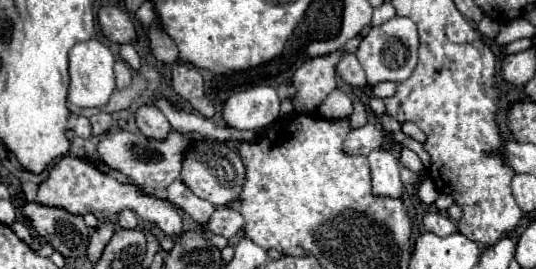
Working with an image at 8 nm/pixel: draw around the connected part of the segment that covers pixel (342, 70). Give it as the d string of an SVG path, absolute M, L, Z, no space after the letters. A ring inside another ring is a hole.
M344 53L336 65L336 71L338 75L348 83L348 85L354 85L354 87L364 87L368 85L366 83L366 75L364 75L364 69L360 65L360 61L356 59L354 53Z

